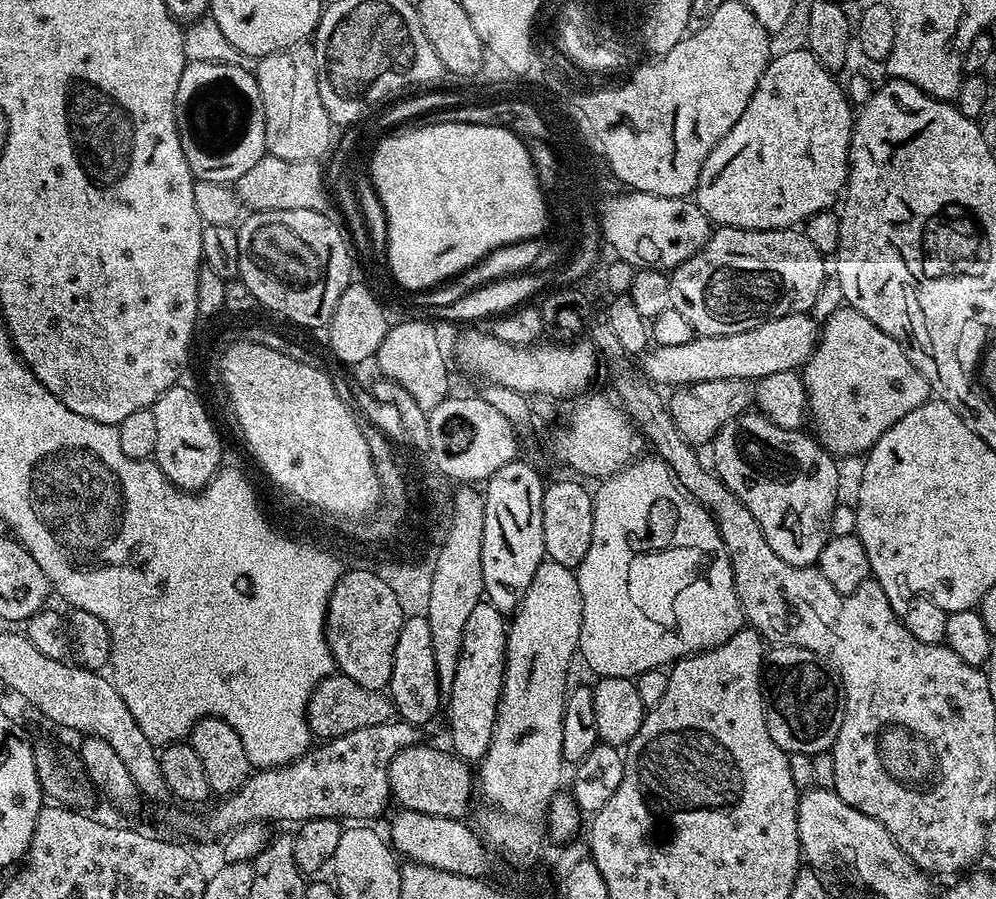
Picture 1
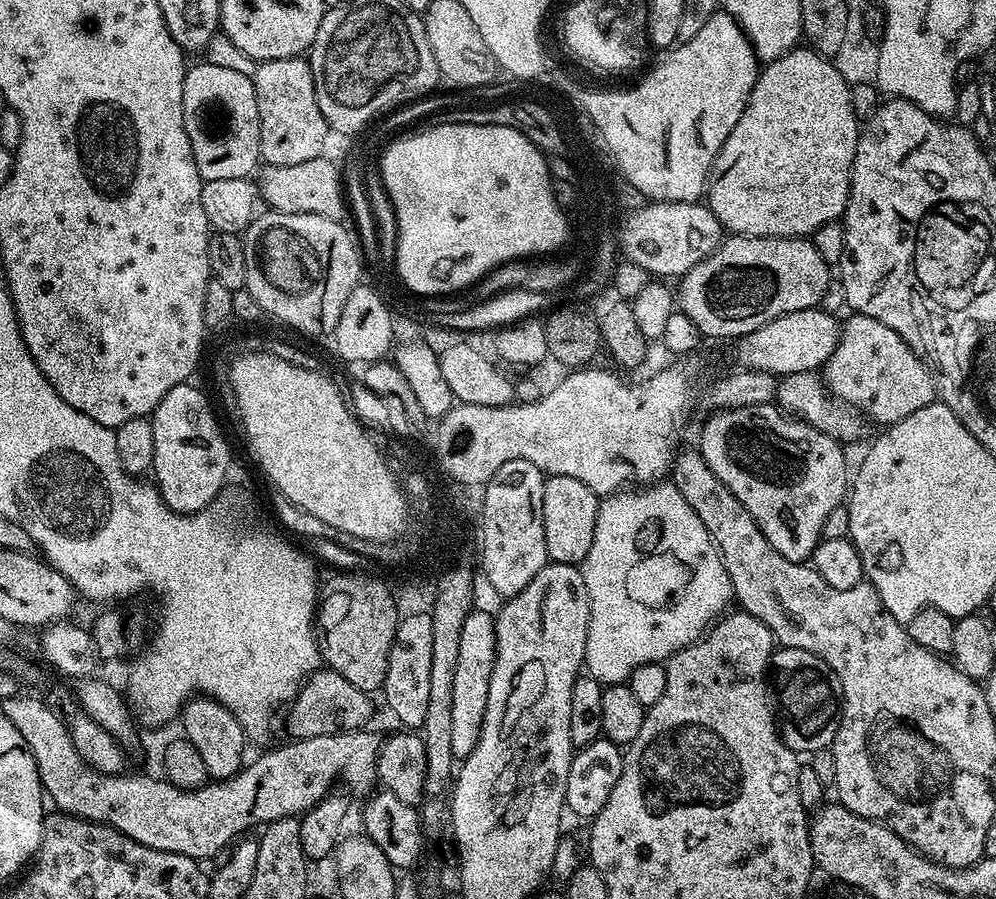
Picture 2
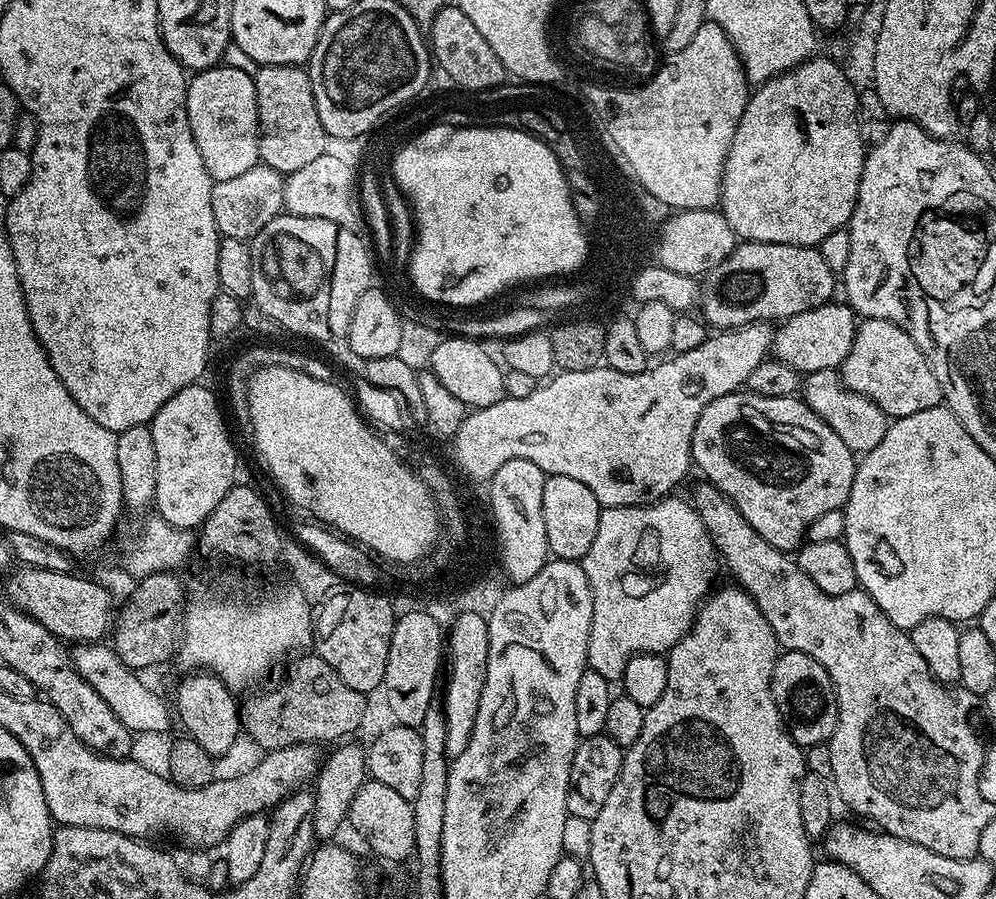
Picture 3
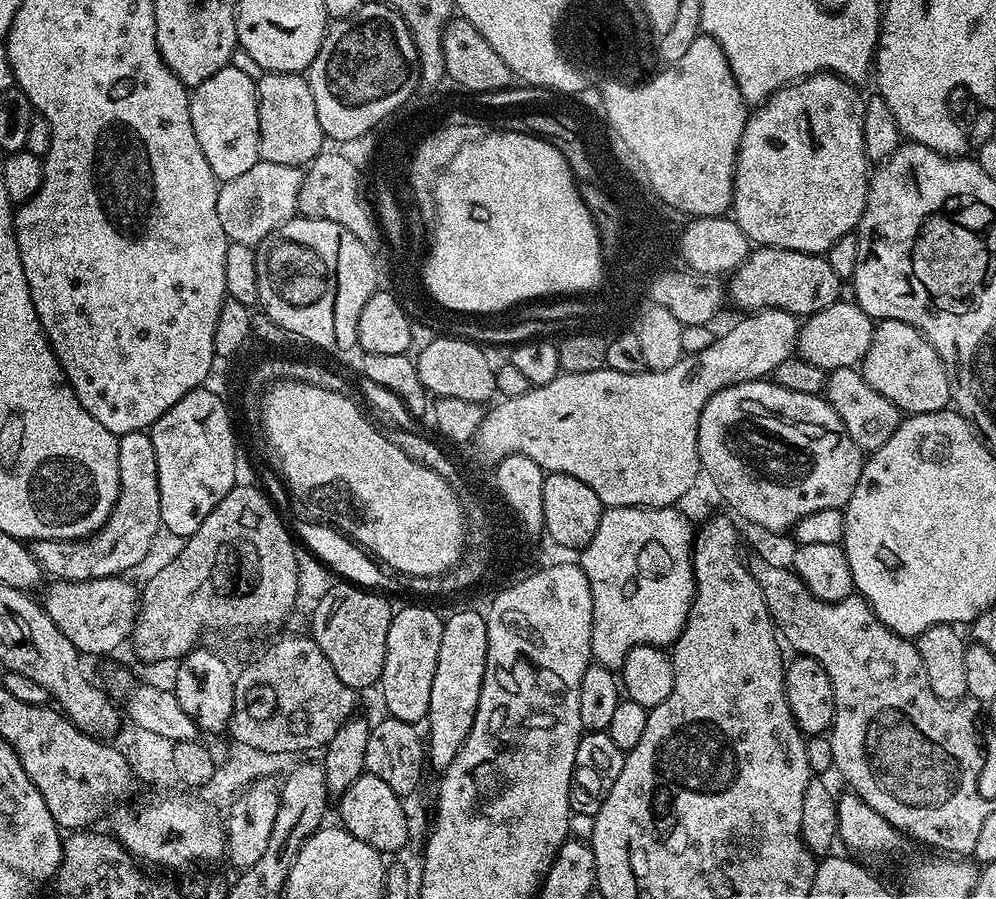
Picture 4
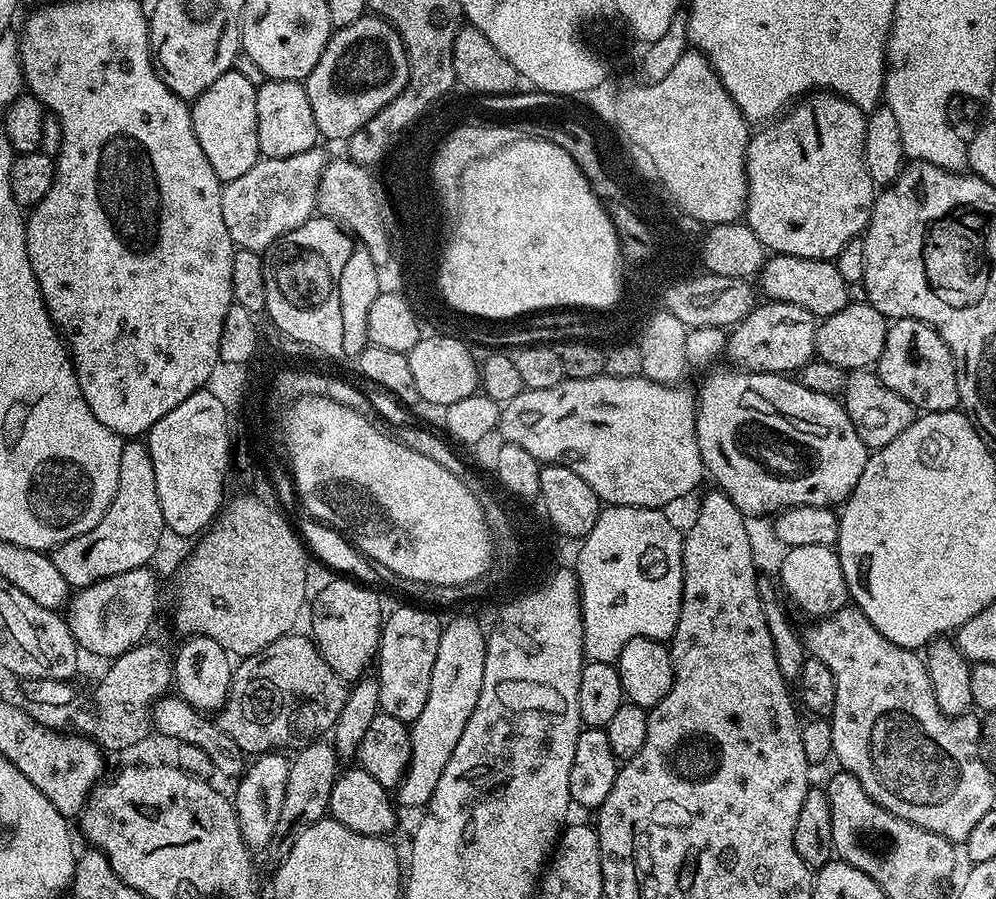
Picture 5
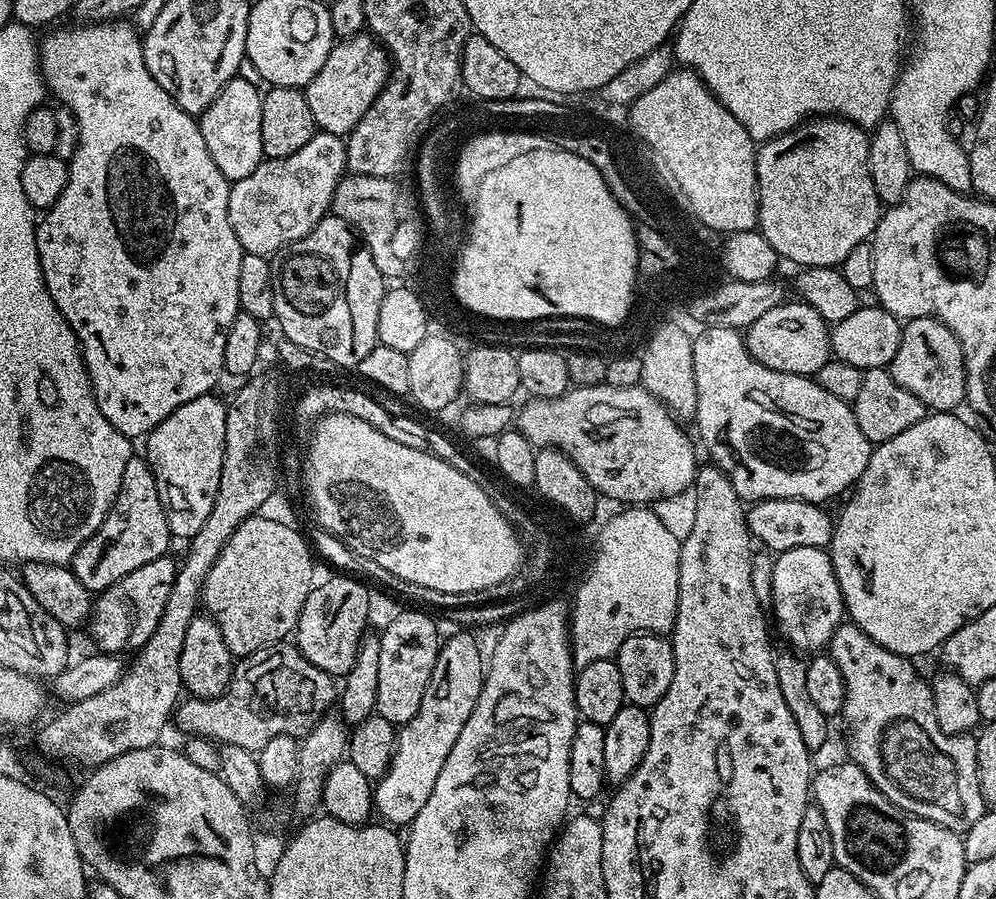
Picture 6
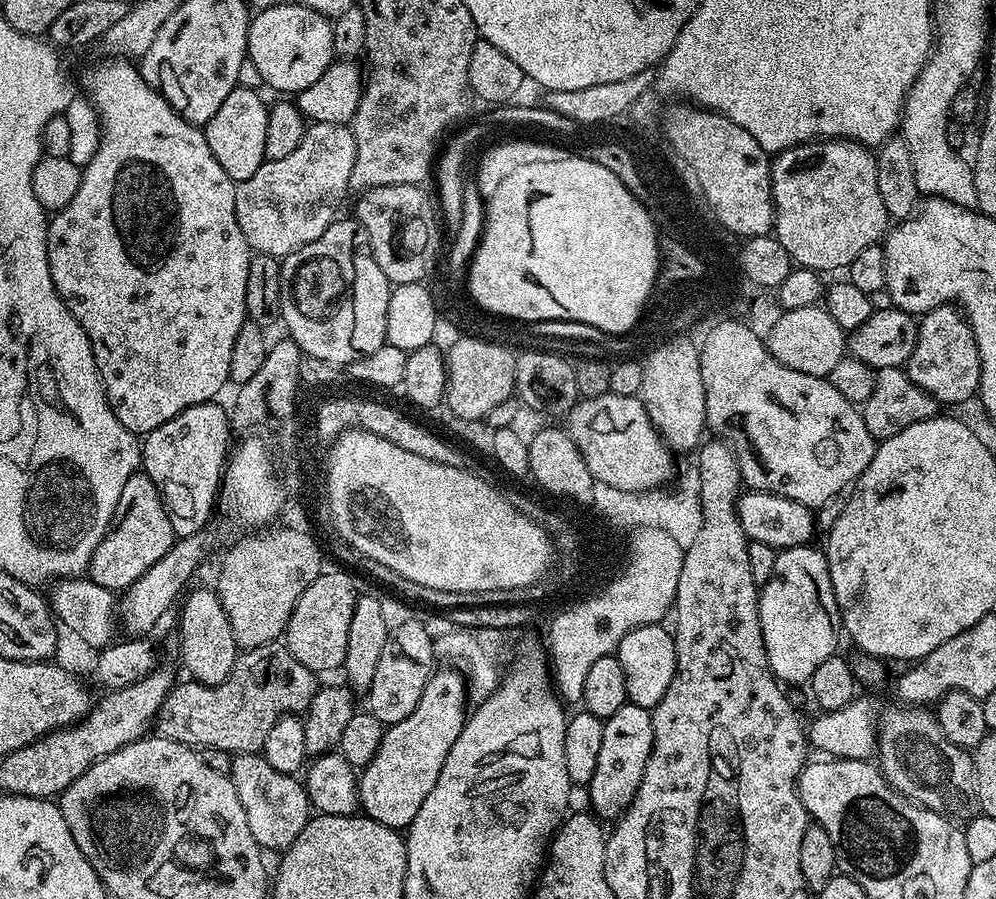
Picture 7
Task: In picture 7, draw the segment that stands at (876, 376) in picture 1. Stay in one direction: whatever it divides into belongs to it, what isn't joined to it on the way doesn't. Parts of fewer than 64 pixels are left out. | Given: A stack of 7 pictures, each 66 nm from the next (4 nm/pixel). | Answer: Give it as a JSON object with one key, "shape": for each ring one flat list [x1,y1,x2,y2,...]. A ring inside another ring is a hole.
{"shape":[[943,304,919,317,916,345,906,365,908,377,941,405,955,406,980,391,980,359,968,318,959,307]]}

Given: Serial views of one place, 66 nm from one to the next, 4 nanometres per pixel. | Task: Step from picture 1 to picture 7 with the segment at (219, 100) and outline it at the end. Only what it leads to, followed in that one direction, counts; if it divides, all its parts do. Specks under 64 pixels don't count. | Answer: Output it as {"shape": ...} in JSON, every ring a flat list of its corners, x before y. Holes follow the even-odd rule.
{"shape":[[237,86,226,94,226,102,222,102,218,114,203,125,202,131,210,146,210,154,218,158,218,166,226,170,228,177,234,182,250,178,254,170,263,166,266,150,266,122,268,121,269,105,264,104,261,93,255,88]]}

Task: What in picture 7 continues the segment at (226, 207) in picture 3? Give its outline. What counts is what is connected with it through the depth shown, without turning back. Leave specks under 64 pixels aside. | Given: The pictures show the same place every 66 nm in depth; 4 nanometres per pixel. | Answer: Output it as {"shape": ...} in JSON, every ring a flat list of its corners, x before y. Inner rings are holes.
{"shape":[[312,124,305,131,294,154,287,158,265,160,262,167,250,174,250,178,239,181,236,184,234,210,238,226,253,253,283,258,303,244,314,242,314,238,322,238,325,230,337,219,339,212,336,211,339,210,344,195,349,195,350,170,354,170,355,153,354,134,348,124]]}

